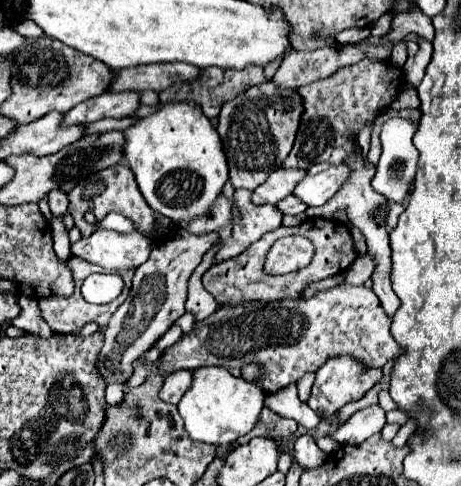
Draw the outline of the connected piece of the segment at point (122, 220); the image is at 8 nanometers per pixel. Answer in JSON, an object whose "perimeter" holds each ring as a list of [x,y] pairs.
{"perimeter":[[[111,212],[105,219],[101,219],[97,223],[97,229],[111,229],[111,231],[115,229],[117,233],[135,233],[137,231],[135,225],[128,218],[115,212]]]}

